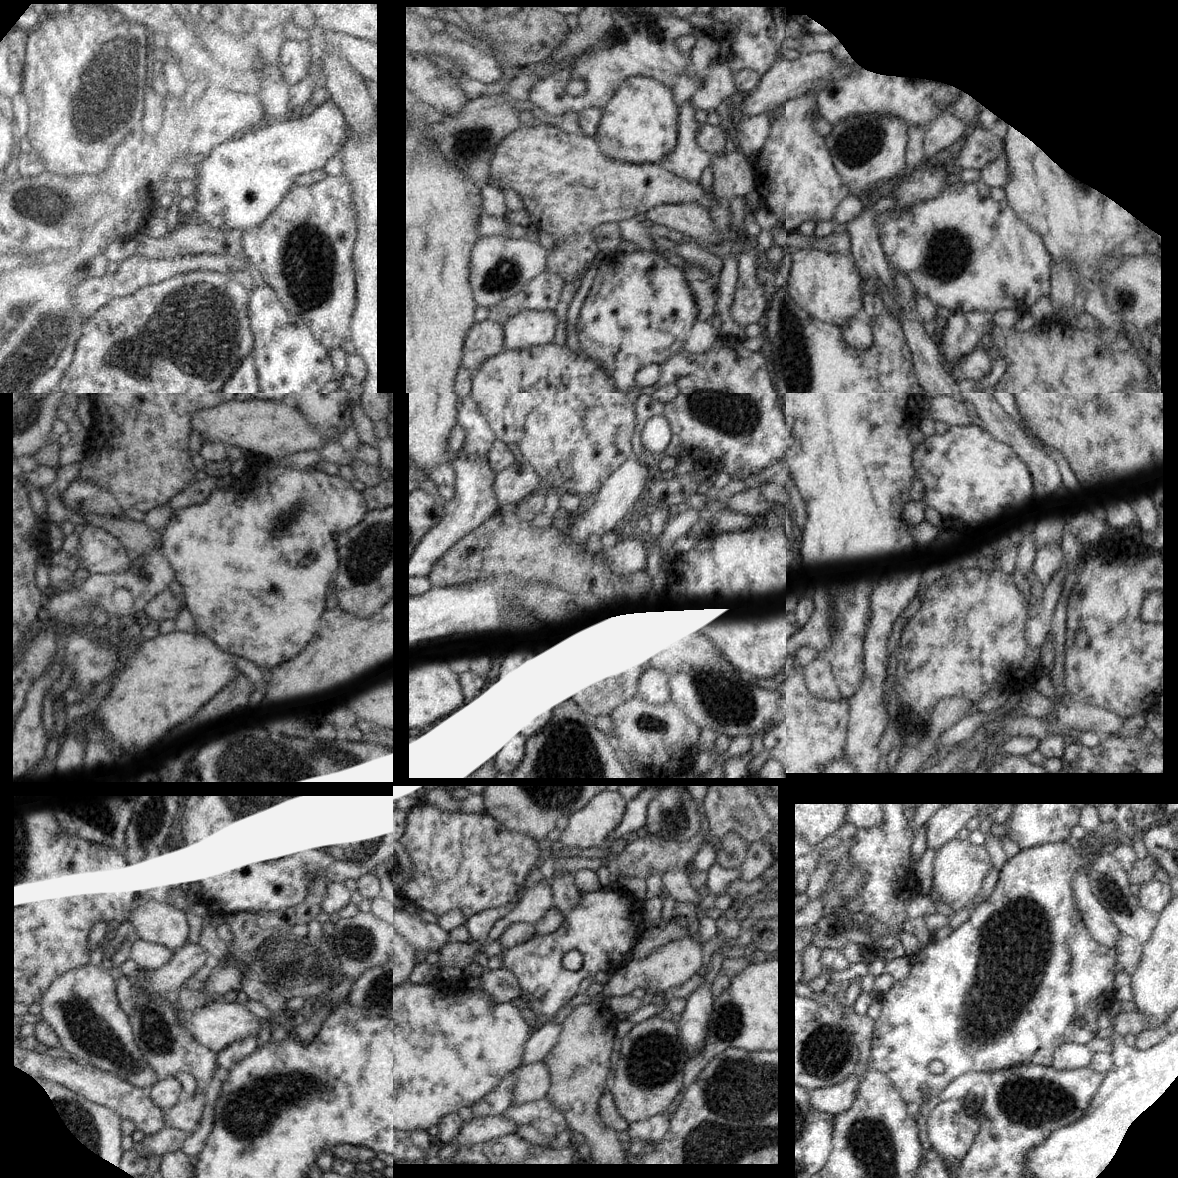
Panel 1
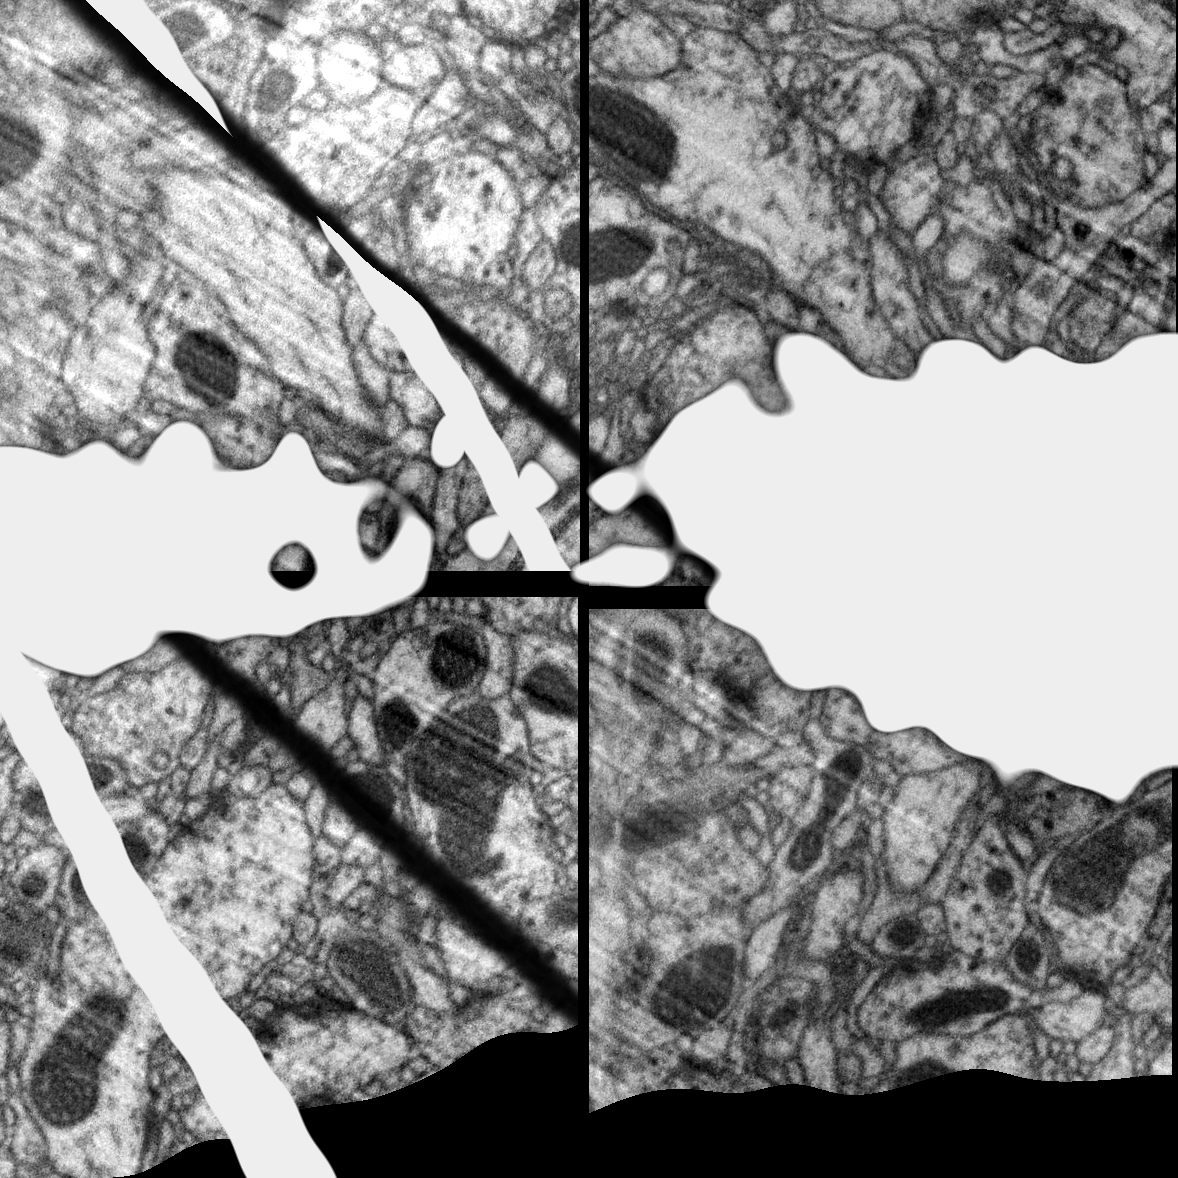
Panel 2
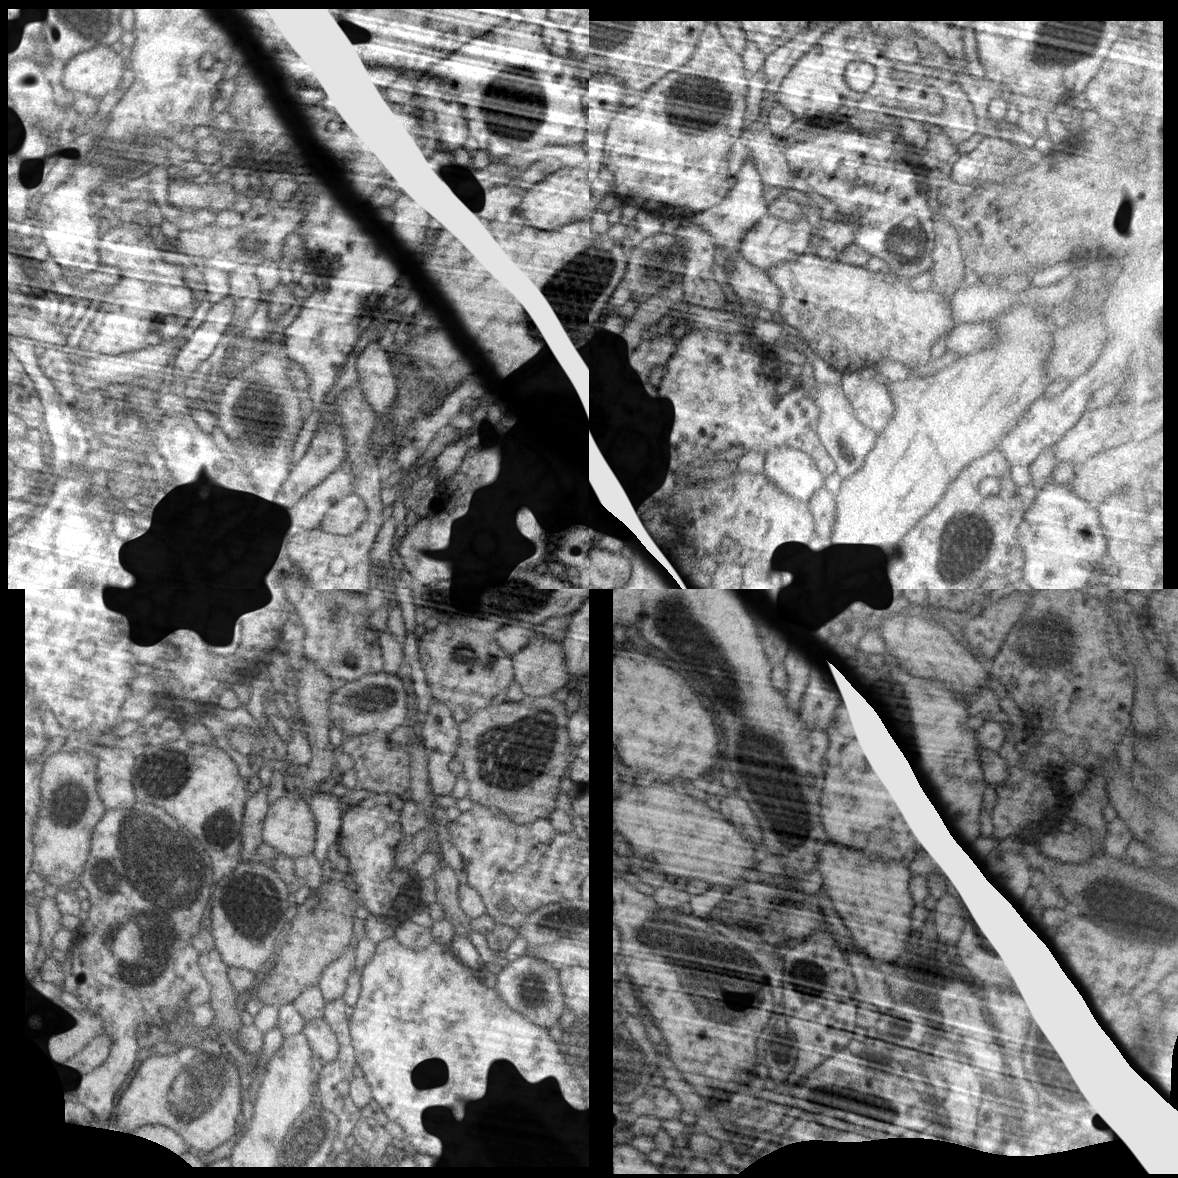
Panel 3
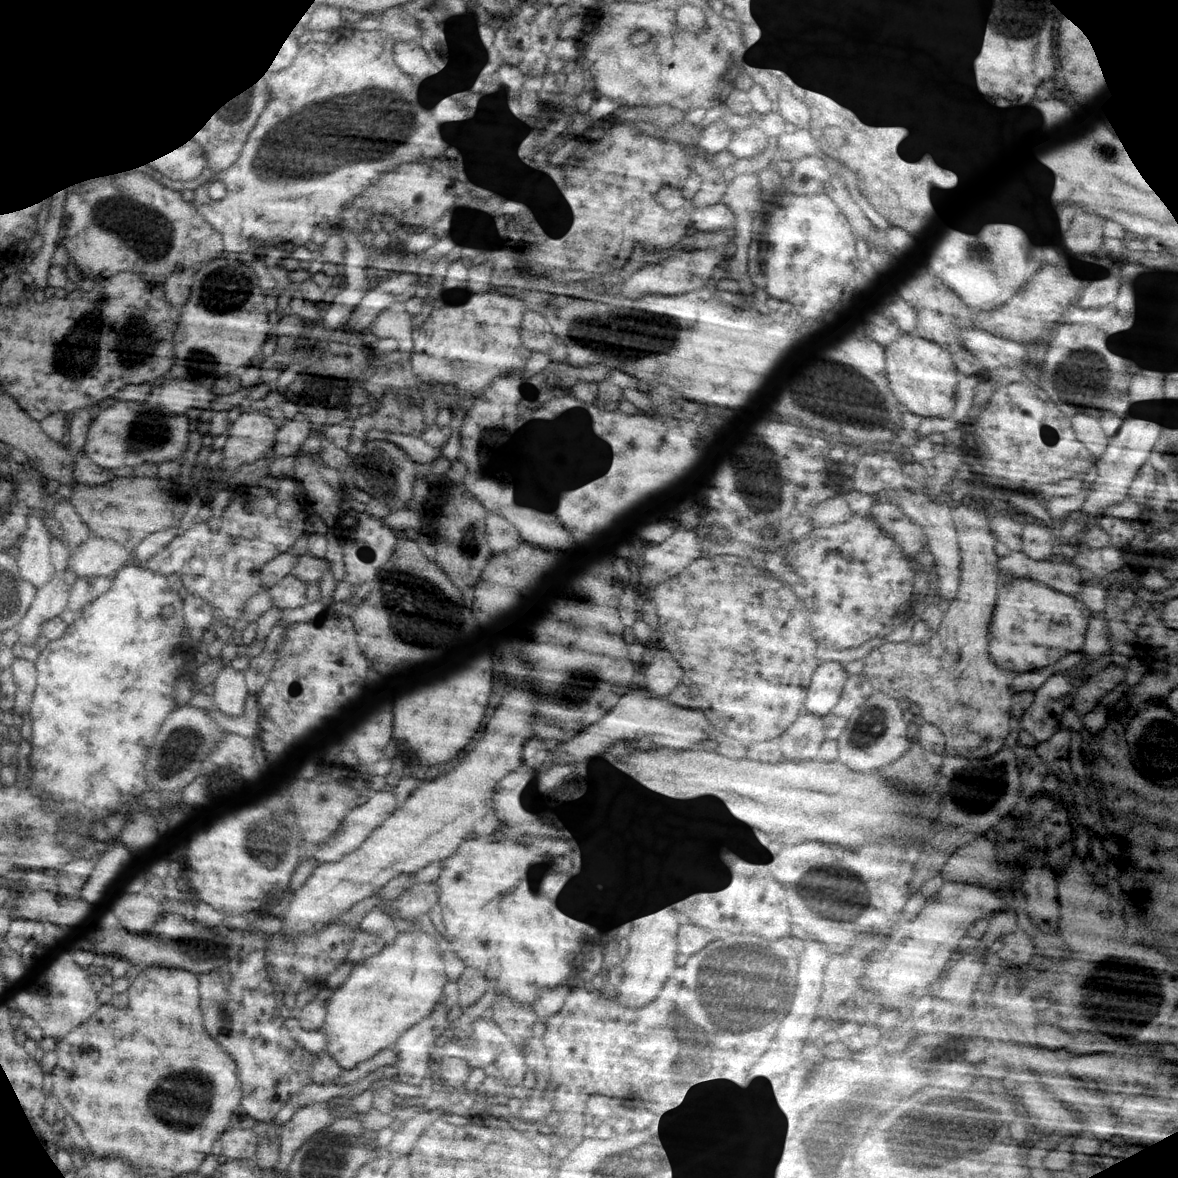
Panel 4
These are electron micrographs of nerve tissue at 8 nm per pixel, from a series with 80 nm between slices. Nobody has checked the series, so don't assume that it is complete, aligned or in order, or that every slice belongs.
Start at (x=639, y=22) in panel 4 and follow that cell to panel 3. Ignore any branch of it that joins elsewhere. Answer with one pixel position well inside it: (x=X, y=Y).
(x=150, y=300)

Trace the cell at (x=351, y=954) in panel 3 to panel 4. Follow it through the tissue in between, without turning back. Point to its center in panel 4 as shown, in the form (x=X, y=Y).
(x=97, y=557)

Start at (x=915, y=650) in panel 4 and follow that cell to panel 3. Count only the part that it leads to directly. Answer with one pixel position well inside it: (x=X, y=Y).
(x=856, y=319)

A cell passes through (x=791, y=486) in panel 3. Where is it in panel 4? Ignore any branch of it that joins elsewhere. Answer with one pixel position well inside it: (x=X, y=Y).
(x=829, y=680)

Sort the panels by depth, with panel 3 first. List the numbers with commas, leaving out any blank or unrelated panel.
3, 2, 1, 4

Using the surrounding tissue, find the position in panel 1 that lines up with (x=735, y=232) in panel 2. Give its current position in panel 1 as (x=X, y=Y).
(x=799, y=478)

